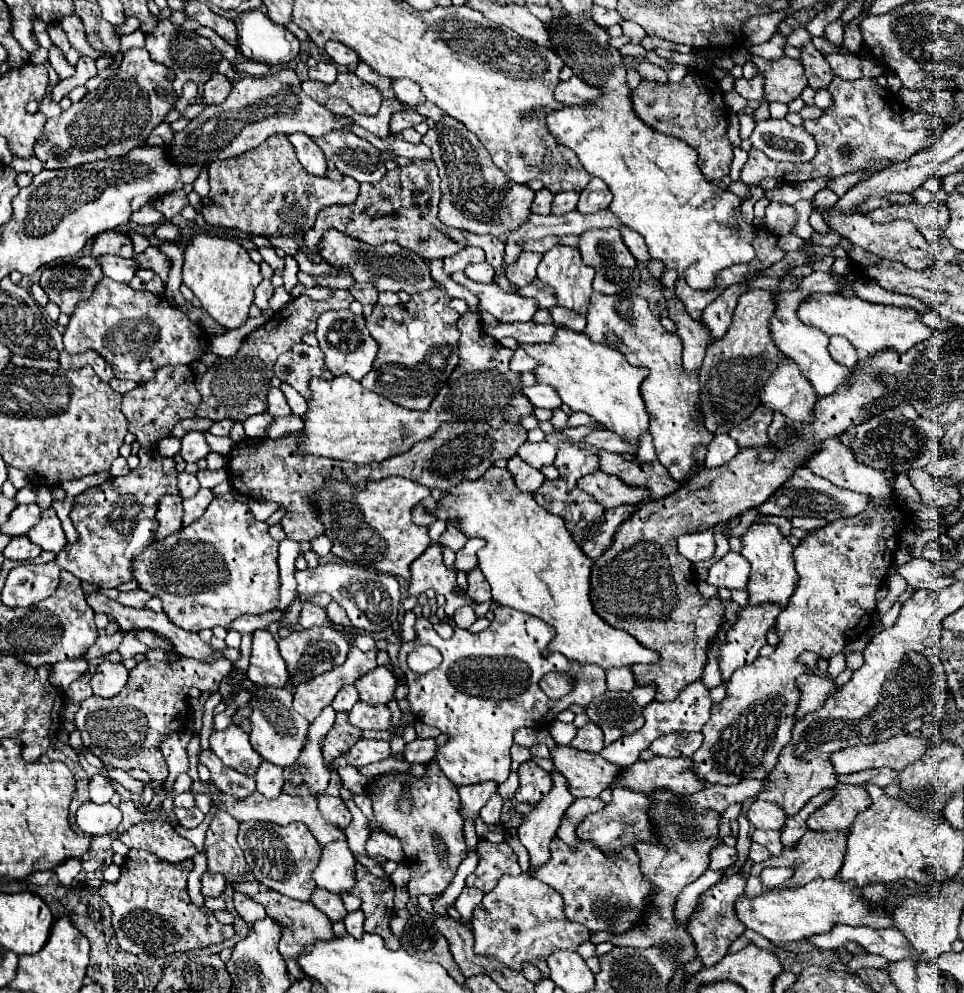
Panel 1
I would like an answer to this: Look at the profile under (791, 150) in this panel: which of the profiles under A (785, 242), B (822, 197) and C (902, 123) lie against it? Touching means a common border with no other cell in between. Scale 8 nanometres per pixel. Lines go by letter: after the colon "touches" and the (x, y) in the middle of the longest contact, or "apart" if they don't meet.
A: apart
B: apart
C: touches (789, 161)

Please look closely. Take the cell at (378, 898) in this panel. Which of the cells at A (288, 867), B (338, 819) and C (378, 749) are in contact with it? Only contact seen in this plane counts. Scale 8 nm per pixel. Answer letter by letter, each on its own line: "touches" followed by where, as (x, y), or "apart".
A: apart
B: apart
C: apart

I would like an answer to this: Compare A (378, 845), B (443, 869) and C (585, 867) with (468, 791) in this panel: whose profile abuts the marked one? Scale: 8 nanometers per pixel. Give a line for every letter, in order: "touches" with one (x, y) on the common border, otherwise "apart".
A: apart
B: touches (463, 820)
C: apart

